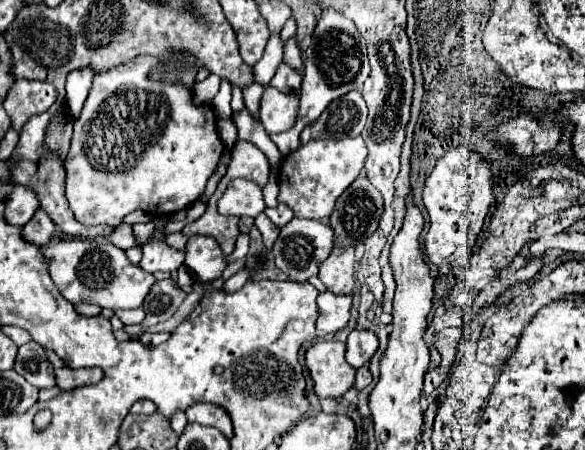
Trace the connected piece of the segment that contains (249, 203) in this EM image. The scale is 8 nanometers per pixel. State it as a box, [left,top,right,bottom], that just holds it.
[218,179,266,218]

